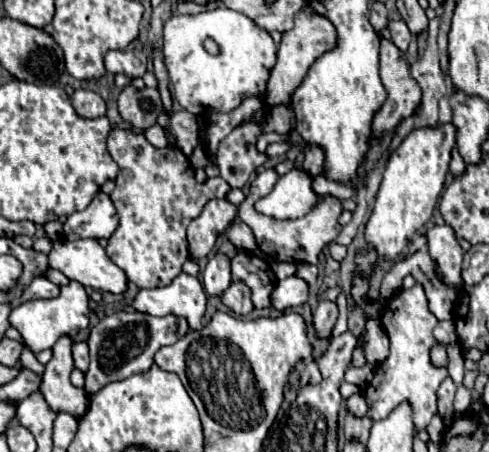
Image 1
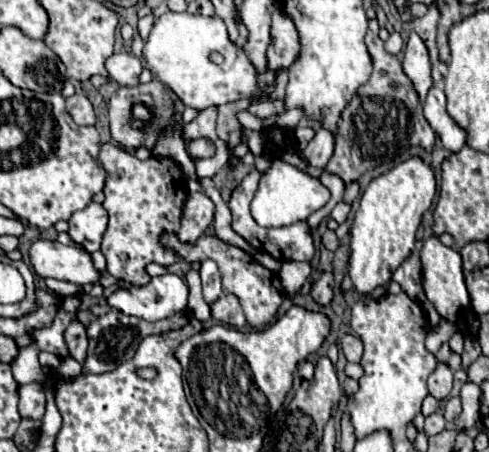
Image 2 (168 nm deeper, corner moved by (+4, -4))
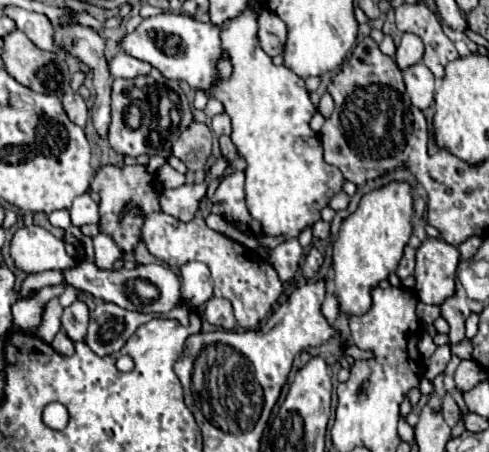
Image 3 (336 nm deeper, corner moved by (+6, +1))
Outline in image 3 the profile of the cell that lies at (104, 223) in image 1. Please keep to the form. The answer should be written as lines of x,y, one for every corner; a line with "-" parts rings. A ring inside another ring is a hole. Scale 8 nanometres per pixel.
82,194
72,202
70,218
74,226
98,224
98,204
90,198
90,194

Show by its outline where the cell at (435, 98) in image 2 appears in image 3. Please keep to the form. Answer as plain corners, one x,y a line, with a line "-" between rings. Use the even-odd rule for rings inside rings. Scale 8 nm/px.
418,62
402,70
402,76
412,104
420,110
428,108
434,102
434,92
436,92
436,80
434,76
430,76
430,70
422,62

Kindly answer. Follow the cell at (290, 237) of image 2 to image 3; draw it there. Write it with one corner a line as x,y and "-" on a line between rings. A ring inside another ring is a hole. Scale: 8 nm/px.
232,172
220,180
220,186
212,196
212,212
228,220
244,234
260,236
260,224
250,218
244,204
244,172

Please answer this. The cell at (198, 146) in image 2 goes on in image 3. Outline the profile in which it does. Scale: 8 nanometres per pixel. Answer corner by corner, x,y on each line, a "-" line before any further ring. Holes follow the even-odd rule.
192,122
174,142
172,154
186,164
188,172
202,170
212,154
210,128
202,122

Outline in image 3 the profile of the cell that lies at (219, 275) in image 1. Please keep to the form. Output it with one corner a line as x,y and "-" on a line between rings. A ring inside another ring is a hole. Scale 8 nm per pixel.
188,262
180,268
180,294
186,306
198,308
212,298
210,270
202,262

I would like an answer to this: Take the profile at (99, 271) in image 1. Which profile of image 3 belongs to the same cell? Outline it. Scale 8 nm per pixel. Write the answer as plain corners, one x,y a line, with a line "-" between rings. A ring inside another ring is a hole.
40,226
18,228
10,240
10,256
14,266
26,274
76,266
76,260
66,254
62,240

